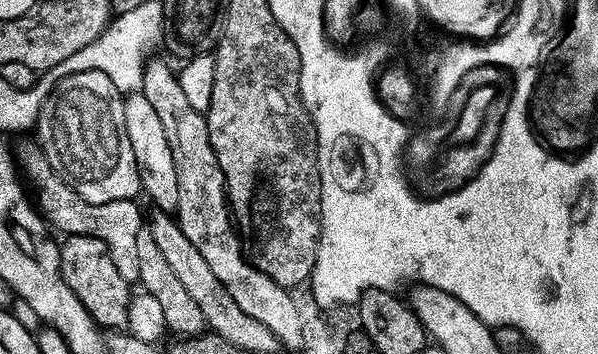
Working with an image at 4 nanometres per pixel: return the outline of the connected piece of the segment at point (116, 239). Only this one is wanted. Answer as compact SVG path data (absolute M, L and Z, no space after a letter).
M31 139L31 141L23 141L20 143L19 153L17 149L17 165L18 168L22 171L22 174L24 171L24 173L27 175L28 178L26 177L26 180L29 182L29 185L30 185L29 180L31 180L31 185L33 188L35 188L35 195L33 191L34 200L37 202L37 208L40 214L42 214L42 216L45 218L48 226L55 228L56 225L56 227L59 228L61 231L60 234L63 235L70 235L72 233L76 233L77 235L89 235L90 237L96 237L97 239L101 239L101 243L105 243L105 247L109 247L109 255L113 255L113 263L117 267L117 272L120 273L120 275L122 275L122 277L125 278L125 280L127 280L127 282L129 283L138 282L139 267L137 265L137 235L142 229L145 228L145 213L142 213L142 211L139 210L137 206L135 206L136 202L134 200L114 201L113 203L89 203L85 199L81 199L81 195L77 195L77 191L73 191L73 187L69 187L68 185L66 185L66 183L64 183L63 180L60 179L59 176L55 174L55 172L53 171L53 167L49 163L49 159L45 155L45 151L41 146L39 146L38 140L35 139Z

